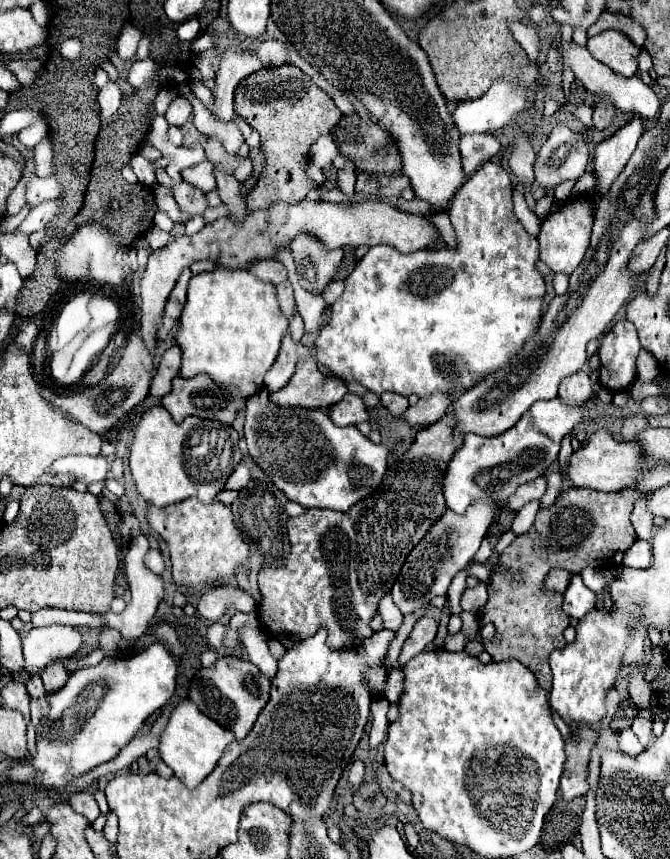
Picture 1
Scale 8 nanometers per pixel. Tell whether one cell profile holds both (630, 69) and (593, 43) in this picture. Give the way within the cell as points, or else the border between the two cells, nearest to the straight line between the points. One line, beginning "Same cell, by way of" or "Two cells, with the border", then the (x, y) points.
Same cell, by way of (614, 50)

